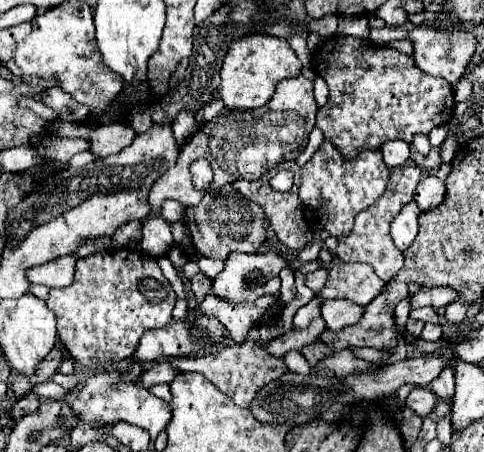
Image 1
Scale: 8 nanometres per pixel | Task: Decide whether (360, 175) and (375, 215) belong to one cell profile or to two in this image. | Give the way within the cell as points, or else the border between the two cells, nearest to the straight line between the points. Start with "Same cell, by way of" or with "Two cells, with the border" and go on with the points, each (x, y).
Two cells, with the border (338, 237), (351, 234), (356, 216), (361, 211), (373, 206), (378, 201), (378, 198), (384, 194), (390, 180), (390, 169)

